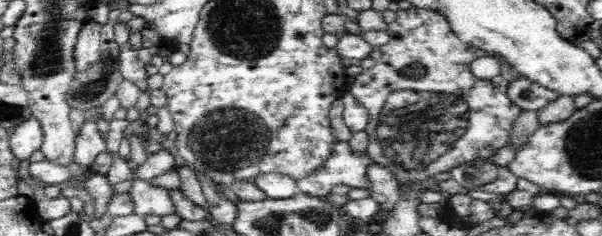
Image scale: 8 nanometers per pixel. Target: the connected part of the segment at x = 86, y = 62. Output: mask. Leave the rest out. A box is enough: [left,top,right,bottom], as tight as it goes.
[74,19,101,74]

